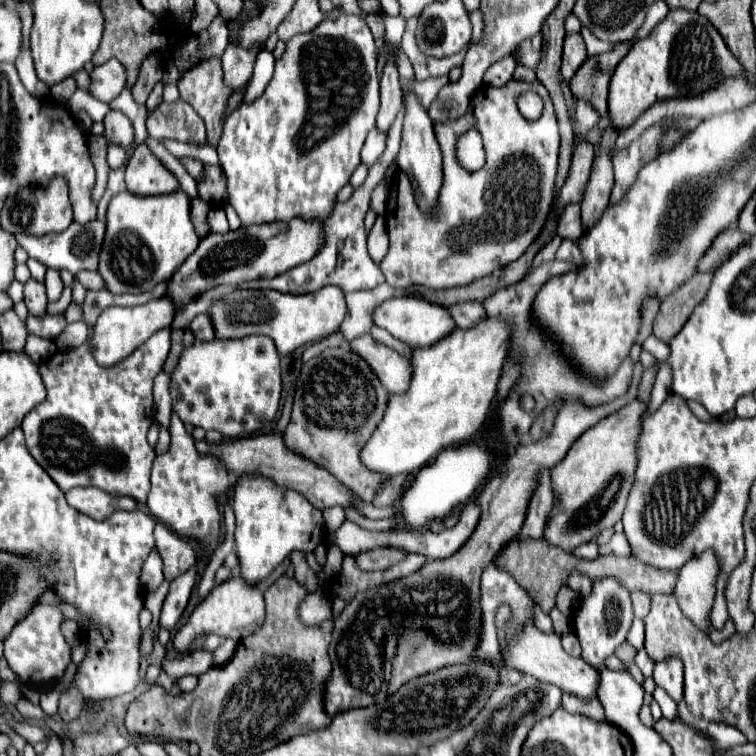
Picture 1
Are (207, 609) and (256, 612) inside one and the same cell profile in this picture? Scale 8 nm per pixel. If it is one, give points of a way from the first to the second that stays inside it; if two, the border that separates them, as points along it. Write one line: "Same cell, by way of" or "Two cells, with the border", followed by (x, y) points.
Same cell, by way of (242, 616)

